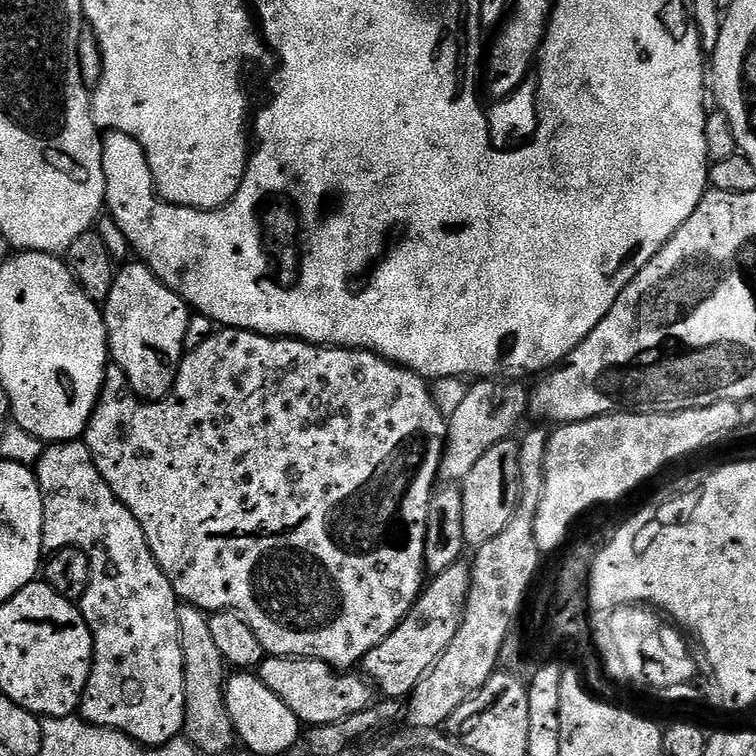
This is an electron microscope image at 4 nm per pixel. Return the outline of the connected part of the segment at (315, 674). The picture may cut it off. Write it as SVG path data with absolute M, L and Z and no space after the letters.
M268 656L259 666L260 680L300 720L301 725L333 724L366 710L374 692L367 680L345 674L321 660L294 660L291 656Z

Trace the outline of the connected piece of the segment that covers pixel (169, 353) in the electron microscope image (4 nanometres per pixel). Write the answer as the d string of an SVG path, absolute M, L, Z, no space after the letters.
M142 262L125 263L115 273L112 289L104 299L102 311L104 325L108 331L108 351L115 367L121 368L128 380L129 389L145 402L159 402L176 387L176 376L180 372L180 361L184 359L184 339L190 309L178 294L174 294Z

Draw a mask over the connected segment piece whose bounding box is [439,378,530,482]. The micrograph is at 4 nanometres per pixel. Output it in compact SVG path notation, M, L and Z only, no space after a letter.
M496 378L477 379L469 387L461 408L454 415L447 417L448 437L444 440L444 456L440 459L439 479L441 481L464 481L466 474L470 474L470 470L474 470L478 458L482 458L482 454L486 454L486 450L490 450L498 442L509 439L513 435L512 431L519 426L520 419L529 415L529 389L527 387L524 389L520 384L499 384L498 381L499 379Z

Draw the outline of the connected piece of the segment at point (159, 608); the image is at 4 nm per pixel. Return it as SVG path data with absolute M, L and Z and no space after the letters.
M70 440L66 444L53 444L45 447L40 460L34 466L36 481L40 483L40 493L43 498L43 536L45 551L55 554L64 548L76 548L86 553L91 564L91 580L88 583L86 594L78 602L78 607L87 622L88 629L92 632L92 668L90 678L87 680L84 699L80 702L79 715L90 724L96 724L99 728L113 728L142 744L146 748L161 748L163 744L169 744L177 739L184 731L184 711L186 710L185 694L185 666L184 651L180 642L180 623L177 620L177 610L180 605L179 597L170 586L165 572L158 566L153 552L149 548L149 542L141 524L130 514L130 510L110 490L110 486L102 478L102 474L96 469L96 463L92 460L90 450L80 440Z

